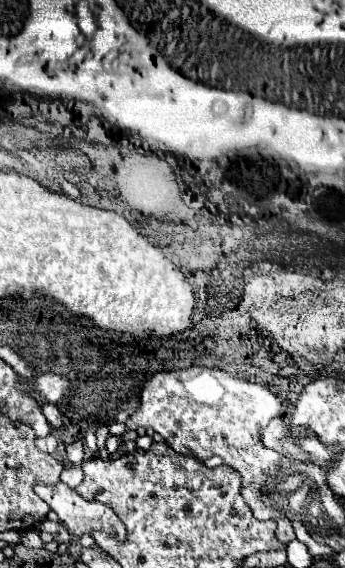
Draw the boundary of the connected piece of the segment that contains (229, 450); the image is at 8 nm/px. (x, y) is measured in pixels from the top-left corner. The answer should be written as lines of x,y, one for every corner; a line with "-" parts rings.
194,365
154,373
154,377
150,377
142,387
140,407
128,417
126,431
136,431
138,427
154,429
178,453
192,455
202,461
212,455
222,457
226,465
240,473
240,491
254,517
266,521
276,519
278,511
266,507
258,493
270,469
278,465
280,453
262,445
260,431
278,415
282,415
282,404
270,389
254,381
232,377
222,369

